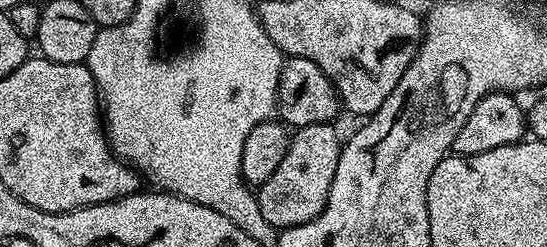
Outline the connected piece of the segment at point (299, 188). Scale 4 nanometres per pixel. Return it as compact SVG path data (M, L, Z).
M332 123L307 125L301 129L296 129L291 134L288 150L286 156L282 158L282 163L278 163L274 175L270 175L270 179L266 179L266 183L259 186L258 189L260 210L264 216L265 226L276 231L289 229L314 219L320 214L322 207L326 207L326 199L330 195L330 183L334 183L334 171L338 171L338 159L342 148L342 137L336 134L336 127Z

